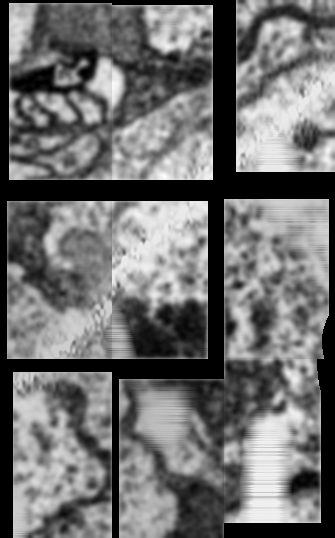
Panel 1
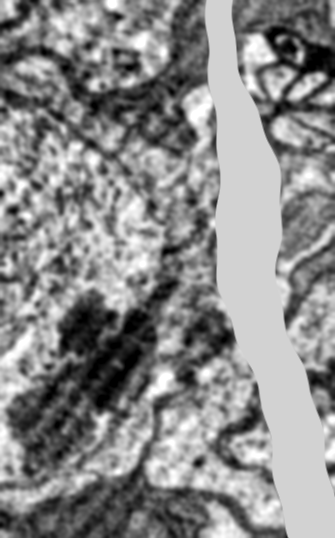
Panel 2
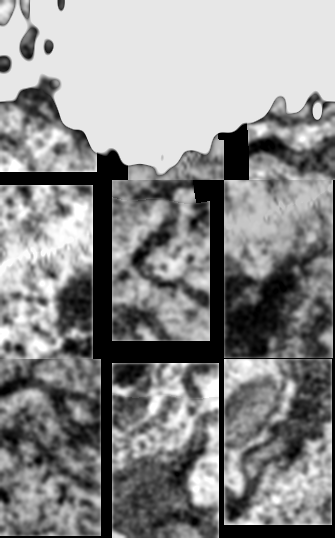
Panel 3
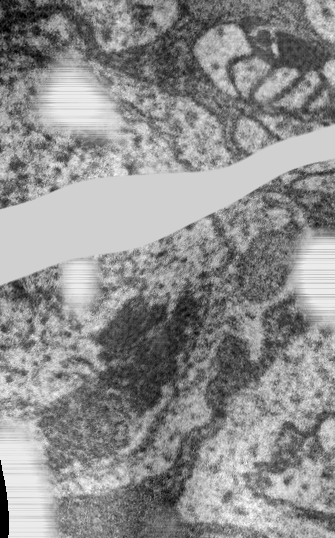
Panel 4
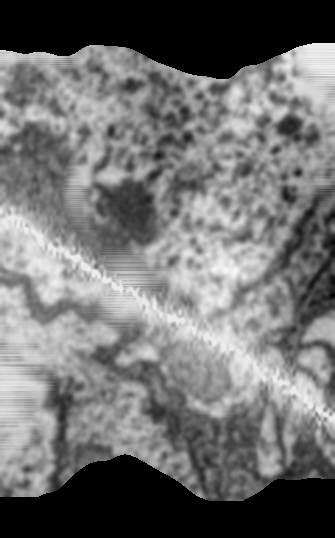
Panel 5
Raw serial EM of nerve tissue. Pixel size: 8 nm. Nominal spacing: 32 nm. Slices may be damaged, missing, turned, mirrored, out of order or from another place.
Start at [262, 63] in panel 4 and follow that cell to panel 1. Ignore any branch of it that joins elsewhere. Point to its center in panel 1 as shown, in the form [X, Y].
[91, 109]

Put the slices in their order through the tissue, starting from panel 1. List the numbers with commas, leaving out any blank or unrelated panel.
1, 5, 3, 2, 4

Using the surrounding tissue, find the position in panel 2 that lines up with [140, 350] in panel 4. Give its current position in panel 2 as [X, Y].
[94, 351]

